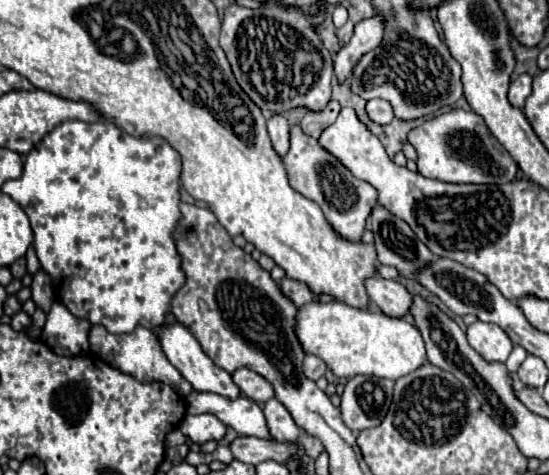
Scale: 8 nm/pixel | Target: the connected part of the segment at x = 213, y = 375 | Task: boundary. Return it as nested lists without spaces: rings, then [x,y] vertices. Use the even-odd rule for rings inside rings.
[[[172,324],[172,326],[158,326],[154,328],[160,342],[162,342],[162,350],[166,354],[166,358],[180,370],[180,374],[194,386],[194,390],[198,392],[214,392],[214,394],[220,394],[224,398],[230,398],[230,400],[236,400],[240,396],[240,390],[236,388],[236,384],[232,382],[230,374],[222,368],[218,368],[200,348],[198,340],[188,332],[188,328],[184,328],[182,324]]]

